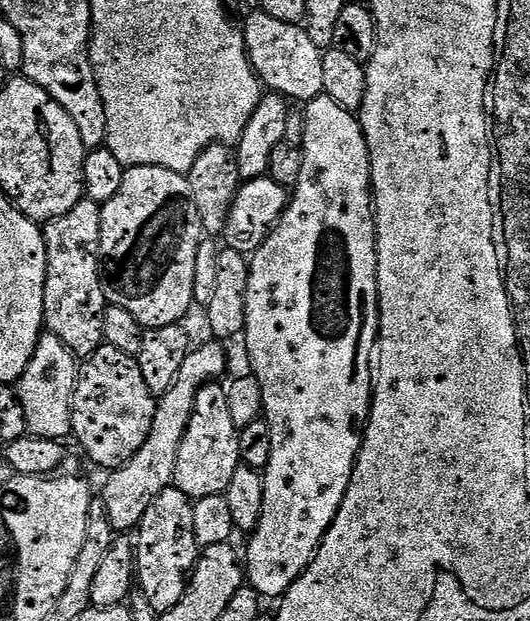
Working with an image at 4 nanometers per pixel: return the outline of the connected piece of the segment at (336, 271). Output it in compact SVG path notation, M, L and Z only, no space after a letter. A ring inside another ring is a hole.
M322 93L317 98L304 103L305 135L301 145L303 172L292 187L289 206L277 226L269 234L269 239L251 255L249 279L247 280L247 312L245 313L245 332L243 339L253 362L253 372L262 388L263 418L271 428L271 460L263 471L263 512L259 524L248 535L249 551L244 551L247 563L247 582L257 591L262 599L280 599L293 587L302 572L313 563L317 550L321 547L325 534L333 527L335 516L345 499L353 470L357 466L357 457L365 427L369 424L369 411L373 409L375 393L375 351L379 346L381 333L381 297L377 287L377 216L373 204L373 172L369 168L369 149L365 133L358 115L343 108L331 100L331 96Z

